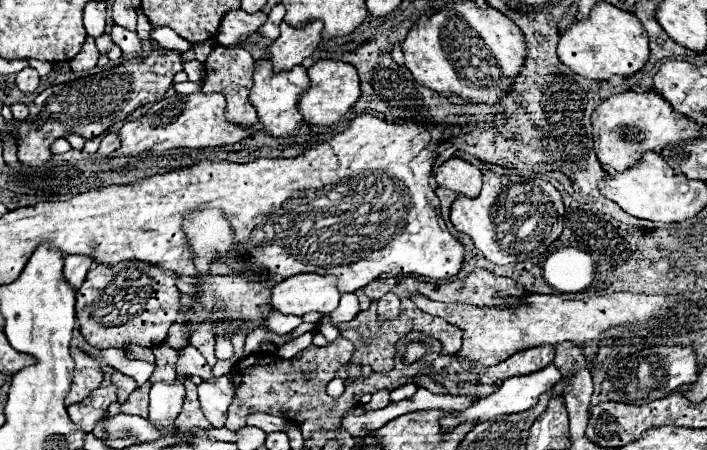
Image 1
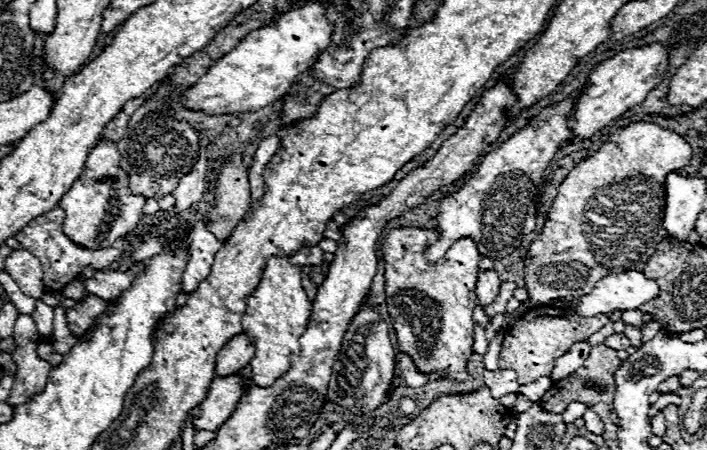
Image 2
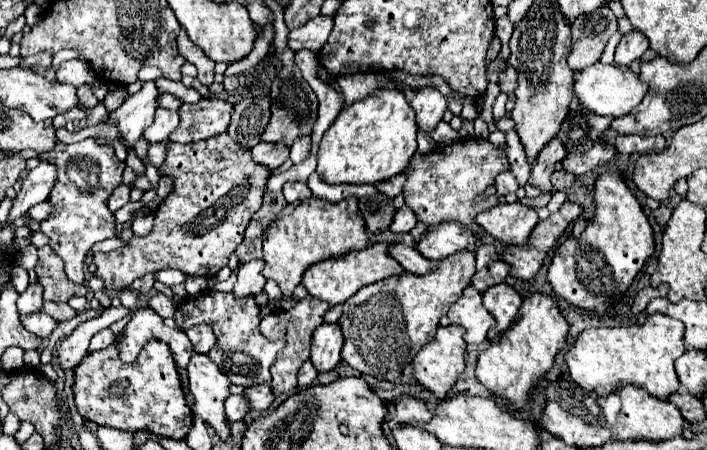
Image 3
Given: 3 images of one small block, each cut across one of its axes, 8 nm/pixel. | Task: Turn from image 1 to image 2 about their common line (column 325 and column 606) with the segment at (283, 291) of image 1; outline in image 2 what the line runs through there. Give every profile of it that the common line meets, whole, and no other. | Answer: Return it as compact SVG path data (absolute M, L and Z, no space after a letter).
M628 270L620 274L608 274L596 282L590 294L578 298L578 306L574 310L578 316L596 316L614 310L636 310L640 304L656 298L658 292L658 284L644 278L642 272Z

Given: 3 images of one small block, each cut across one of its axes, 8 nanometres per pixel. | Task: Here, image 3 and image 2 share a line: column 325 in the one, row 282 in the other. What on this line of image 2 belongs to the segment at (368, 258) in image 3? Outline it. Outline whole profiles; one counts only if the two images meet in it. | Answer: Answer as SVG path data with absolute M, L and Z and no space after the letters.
M272 258L266 264L264 276L256 290L248 296L246 316L242 320L244 330L248 336L252 336L254 342L254 358L250 360L252 380L256 386L272 386L276 378L280 378L284 372L288 372L290 356L298 354L301 349L300 336L306 330L308 316L310 316L312 304L308 302L304 288L302 288L302 276L300 268L292 266L288 258Z

